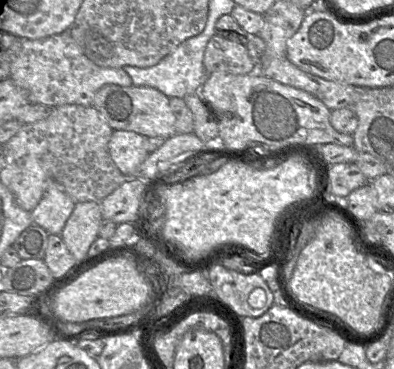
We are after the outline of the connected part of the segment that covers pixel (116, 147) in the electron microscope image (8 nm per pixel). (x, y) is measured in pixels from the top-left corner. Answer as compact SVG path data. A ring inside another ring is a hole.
M114 130L108 149L110 156L118 169L127 178L136 177L138 167L148 157L144 141L148 137L132 131Z

